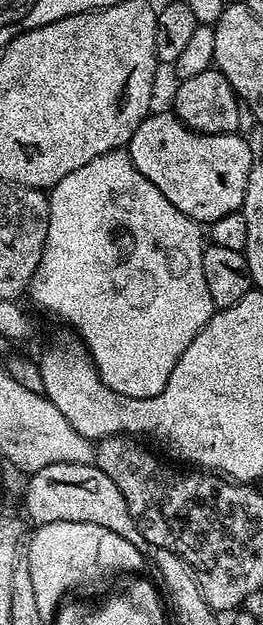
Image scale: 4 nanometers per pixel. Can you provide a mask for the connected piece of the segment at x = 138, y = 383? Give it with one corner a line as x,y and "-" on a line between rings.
127,150
107,151
102,157
94,157
94,161
86,161
82,169
74,169
74,173
66,173
62,181
58,181
50,188
48,195
48,228
46,229
46,241
44,252
38,261
38,269
34,273
30,284
30,296
36,303
41,303
52,315
65,319
74,330
77,331
79,342
88,348
96,371
100,374
100,380
110,389
122,393
131,399
149,399
166,389
166,381
170,381
170,373
174,365
182,357
186,345
194,341
196,334
210,321
214,313
210,289
206,289
206,276
202,274
202,257
206,239
200,236
201,224
194,222
186,213
174,209
166,197
134,165
134,161
128,155

